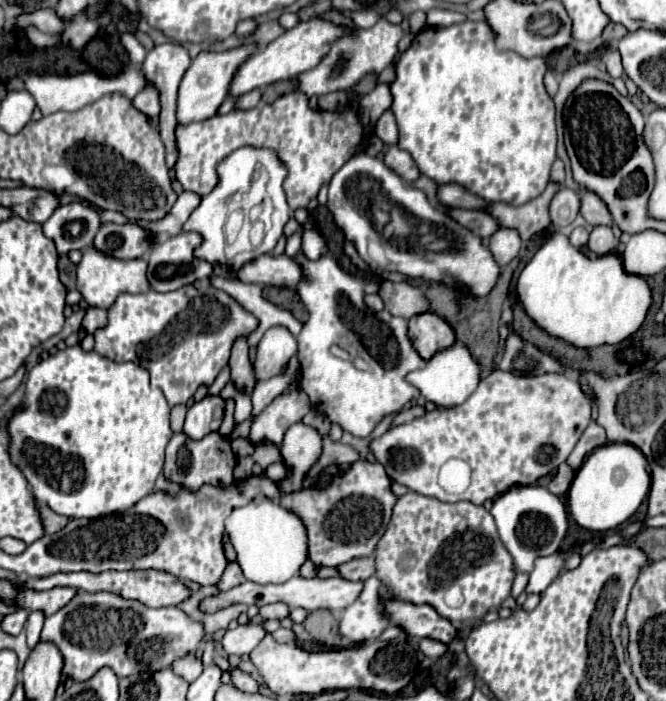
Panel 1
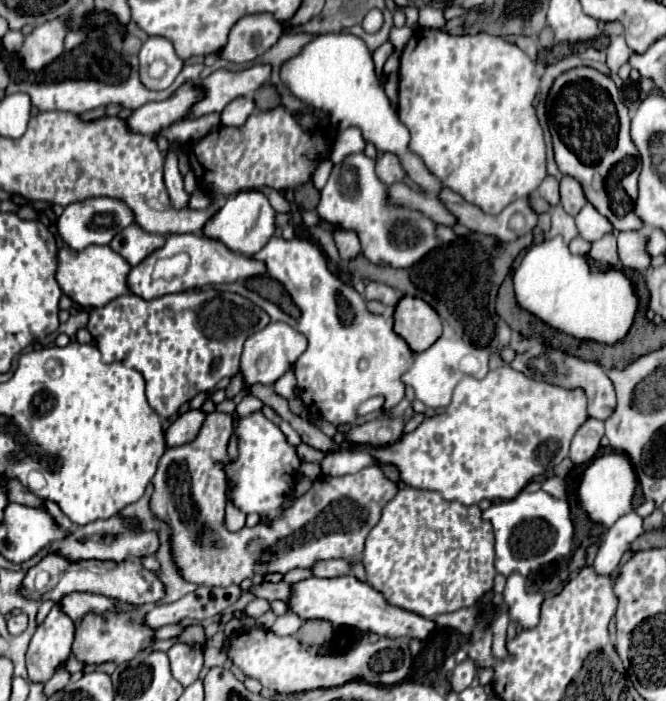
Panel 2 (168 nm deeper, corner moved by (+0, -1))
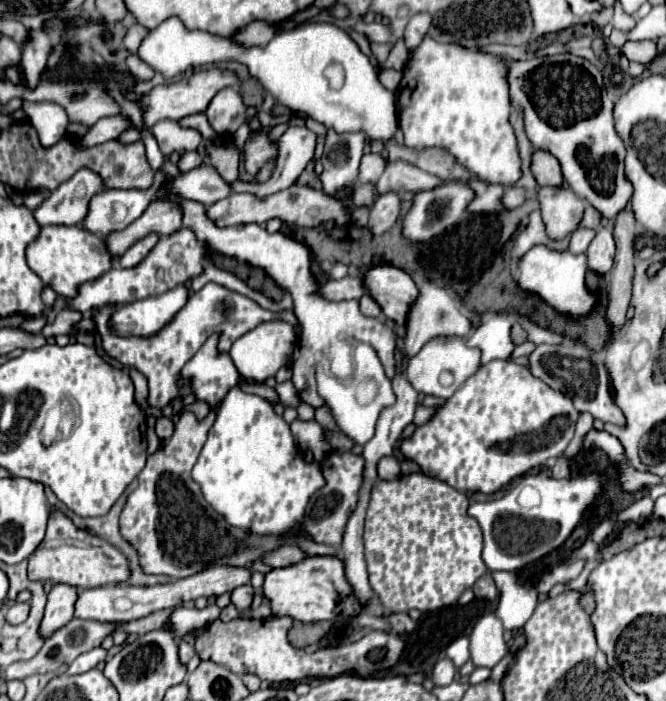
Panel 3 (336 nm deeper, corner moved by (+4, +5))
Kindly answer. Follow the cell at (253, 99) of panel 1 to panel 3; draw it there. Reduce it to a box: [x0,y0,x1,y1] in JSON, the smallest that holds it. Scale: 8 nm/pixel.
[206,86,246,136]

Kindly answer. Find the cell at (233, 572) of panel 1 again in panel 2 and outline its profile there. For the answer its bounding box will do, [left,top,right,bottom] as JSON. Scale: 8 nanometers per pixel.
[150,414,398,586]

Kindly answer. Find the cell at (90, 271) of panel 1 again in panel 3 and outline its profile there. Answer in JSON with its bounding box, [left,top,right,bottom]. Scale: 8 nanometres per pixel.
[26,226,112,296]

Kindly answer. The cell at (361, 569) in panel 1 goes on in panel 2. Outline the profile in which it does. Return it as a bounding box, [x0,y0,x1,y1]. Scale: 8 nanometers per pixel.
[312,560,350,578]

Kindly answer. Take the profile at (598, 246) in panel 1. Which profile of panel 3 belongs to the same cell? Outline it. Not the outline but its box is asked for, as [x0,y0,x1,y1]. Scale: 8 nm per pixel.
[588,228,614,274]

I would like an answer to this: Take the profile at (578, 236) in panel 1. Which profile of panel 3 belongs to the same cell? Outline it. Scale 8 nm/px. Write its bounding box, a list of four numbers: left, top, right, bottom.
[570,228,594,254]

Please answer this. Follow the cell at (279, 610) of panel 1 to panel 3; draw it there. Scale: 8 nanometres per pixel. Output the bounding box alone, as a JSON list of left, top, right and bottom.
[232,584,254,610]

